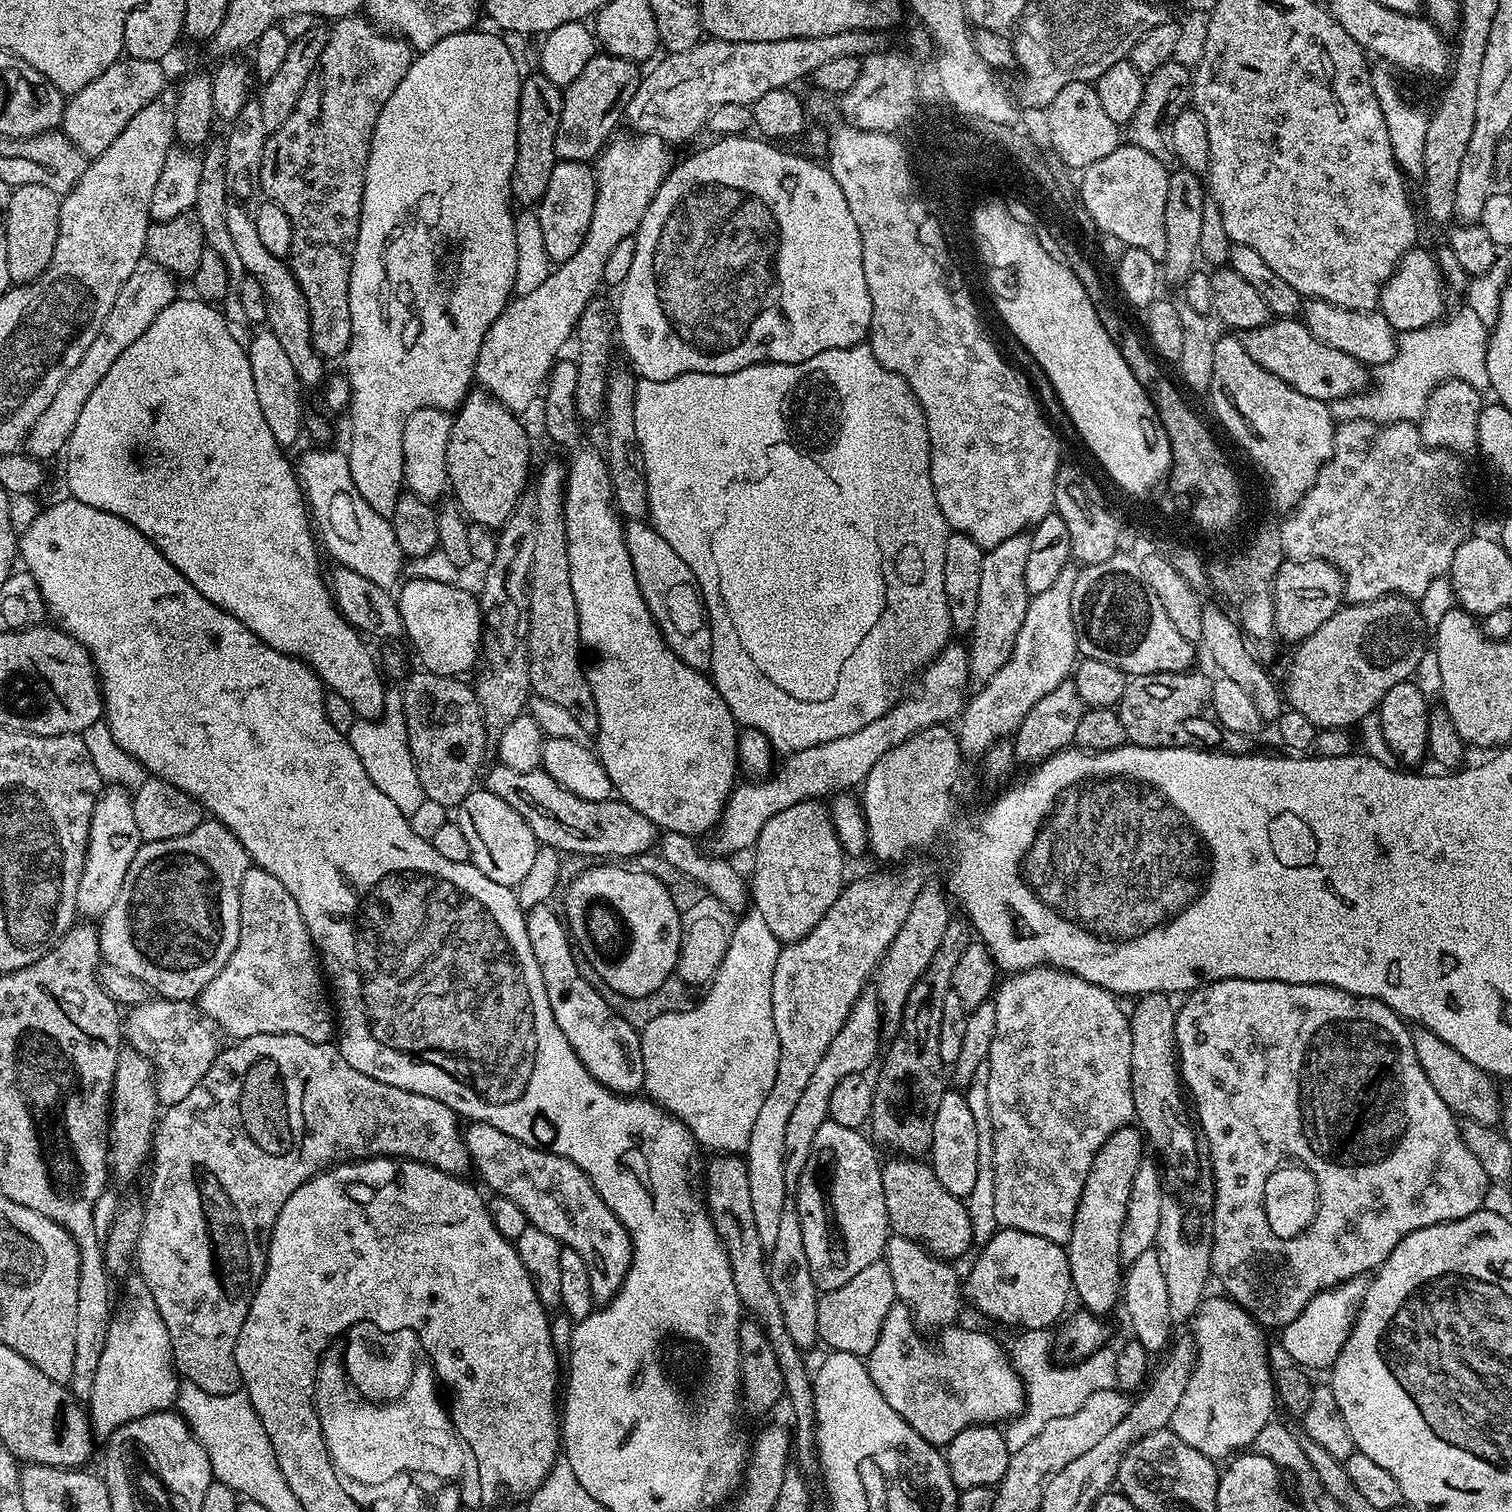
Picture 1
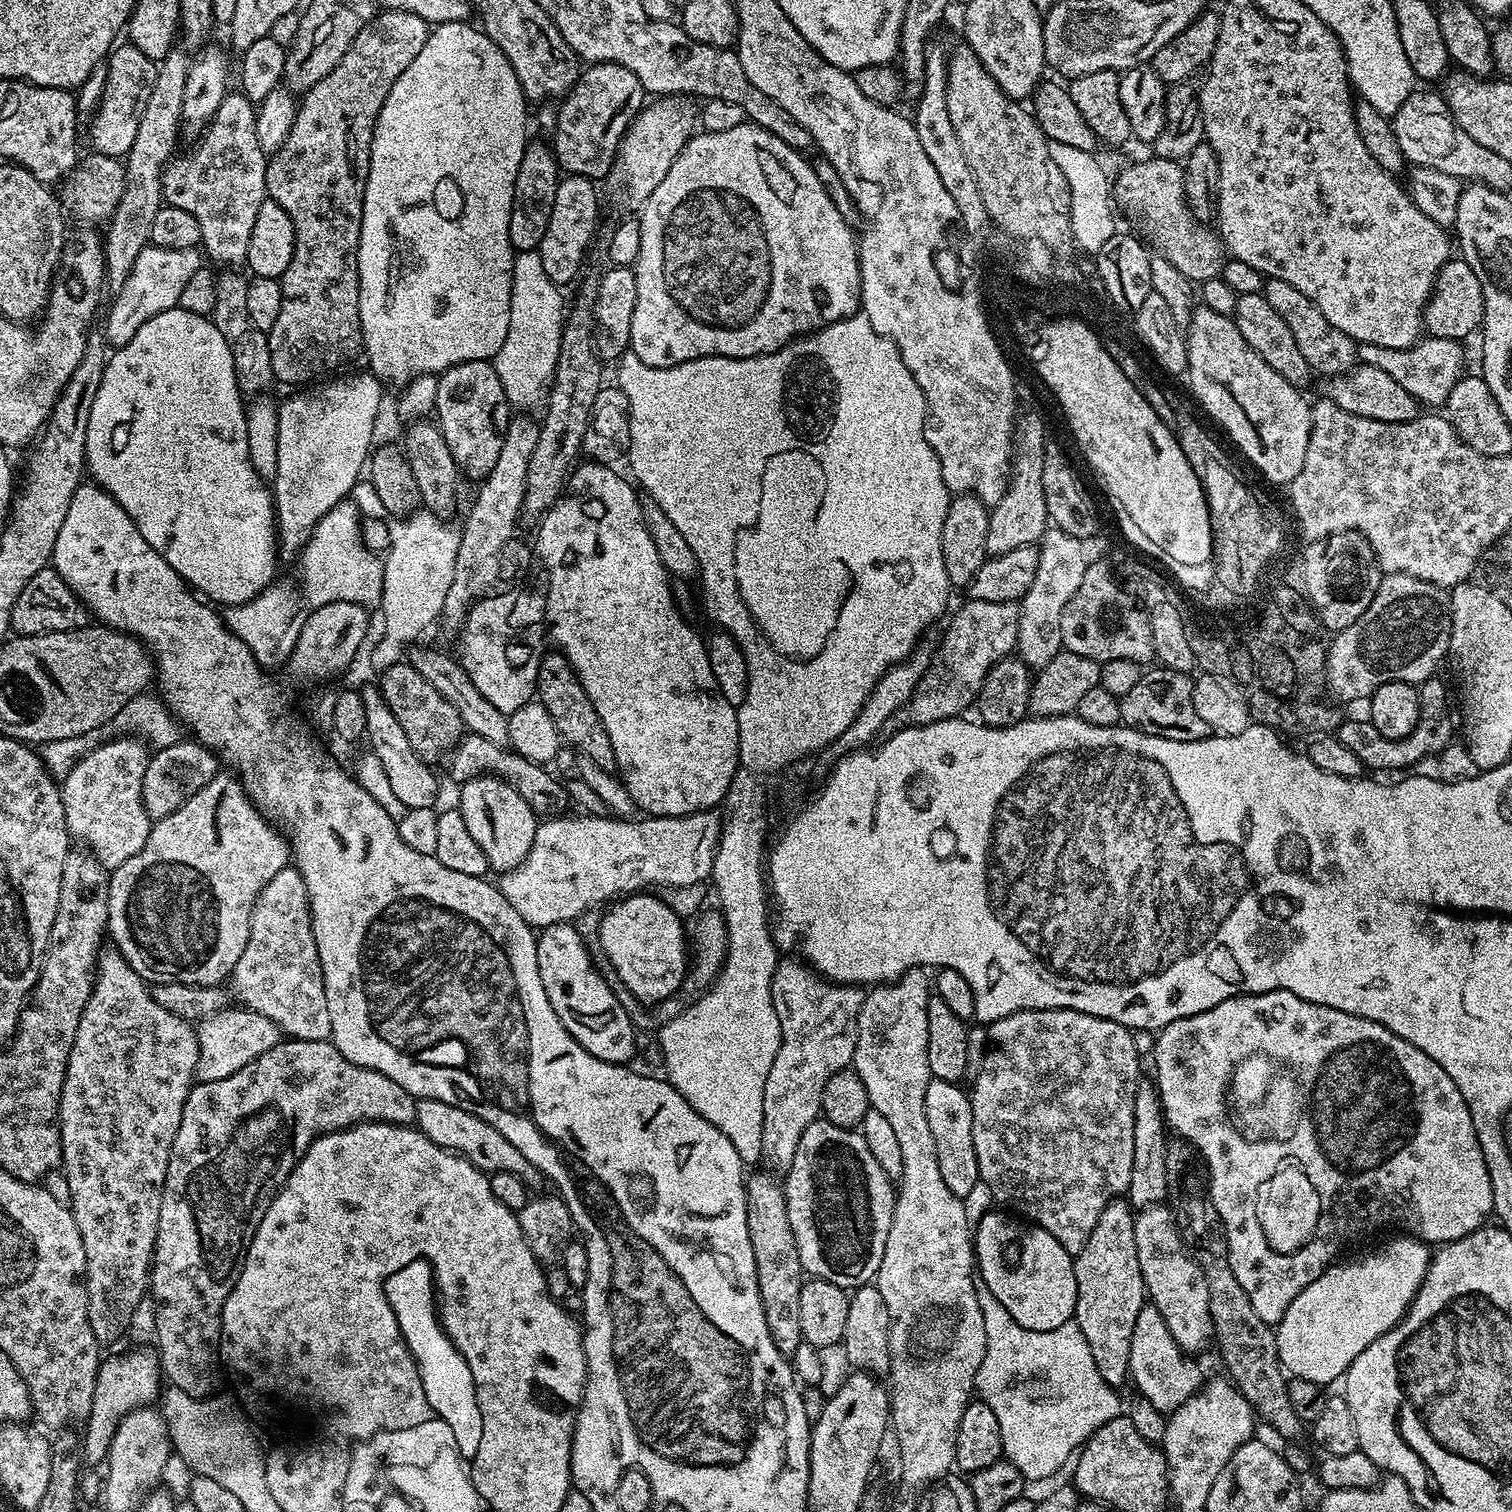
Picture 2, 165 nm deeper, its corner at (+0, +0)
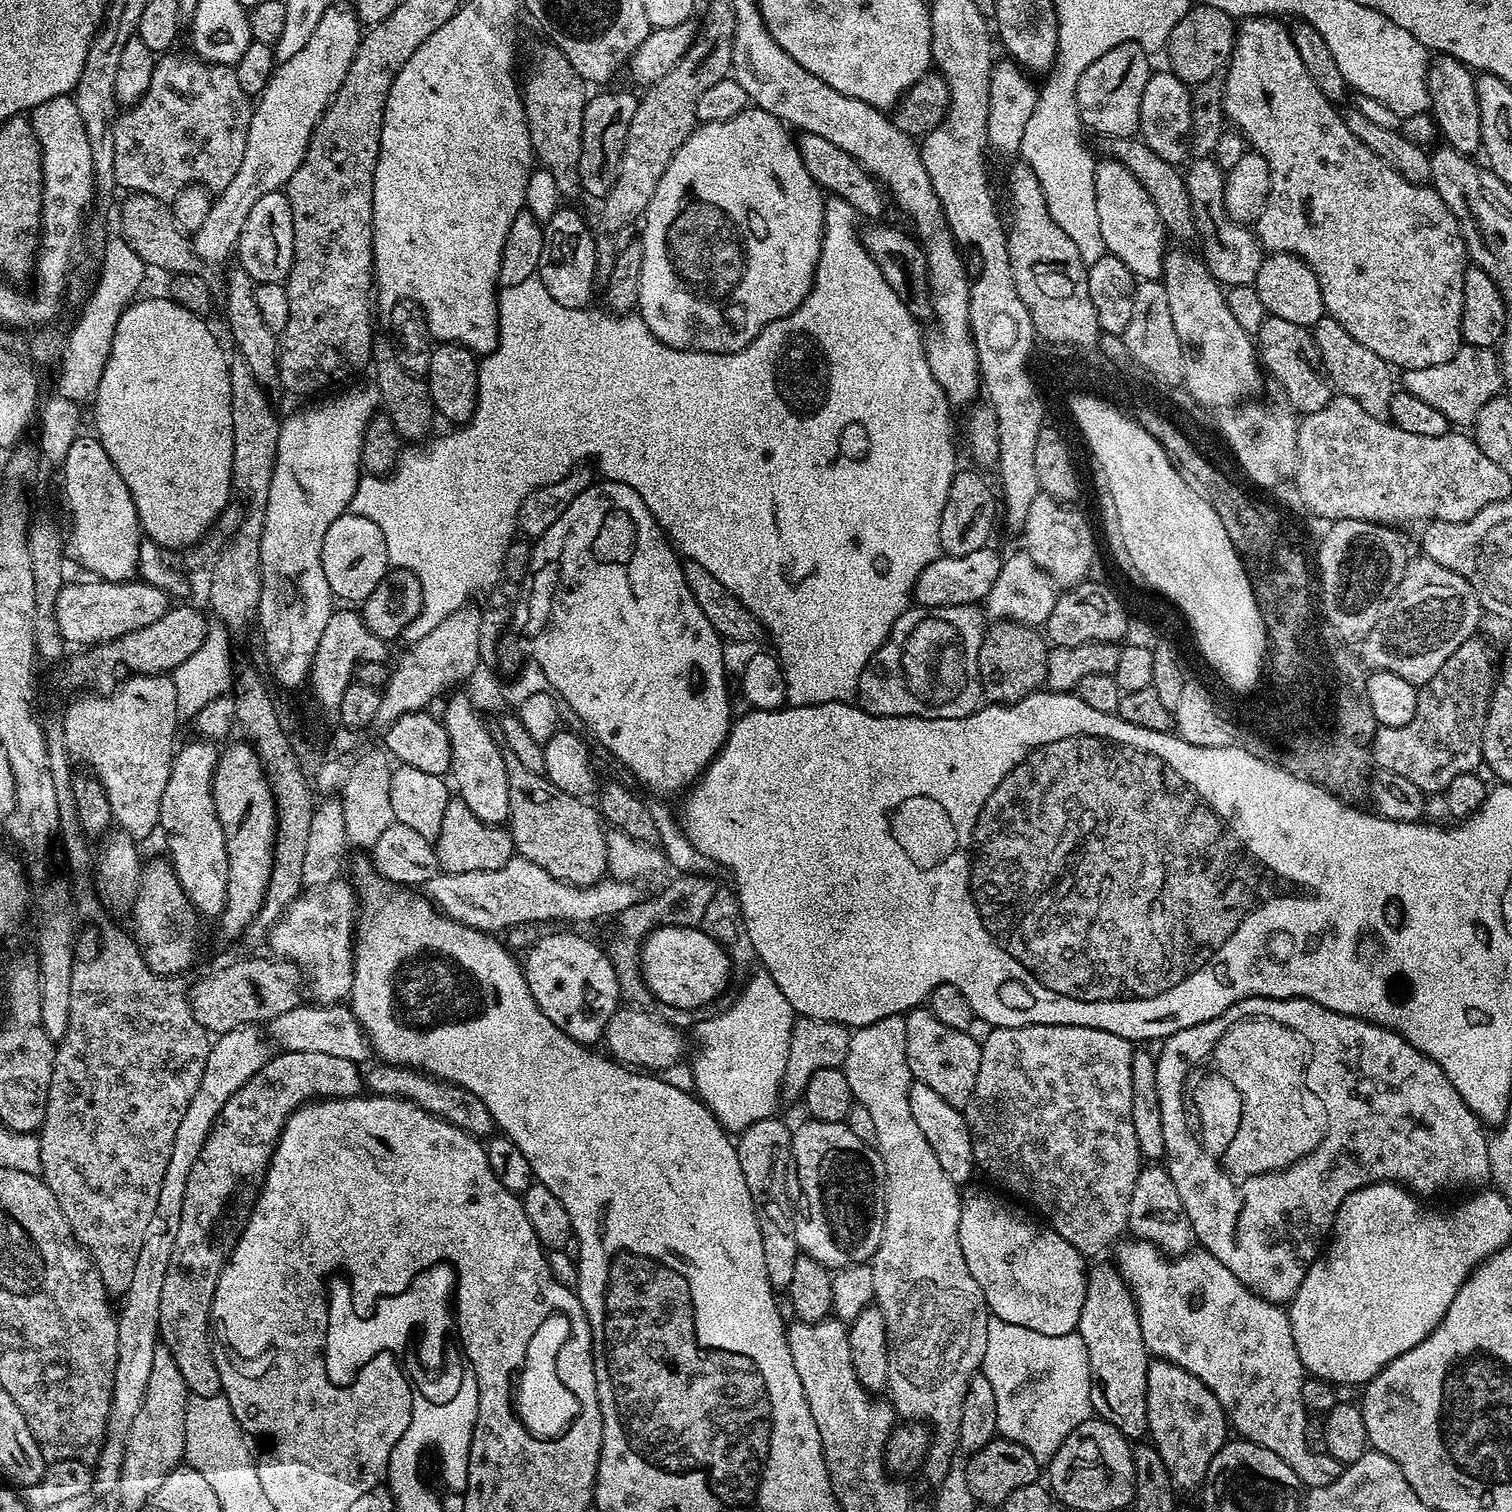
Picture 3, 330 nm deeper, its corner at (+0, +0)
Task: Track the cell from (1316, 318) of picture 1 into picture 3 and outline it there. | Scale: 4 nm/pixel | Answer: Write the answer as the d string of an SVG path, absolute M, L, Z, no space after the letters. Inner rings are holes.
M1464 344L1450 359L1438 366L1405 368L1402 376L1403 391L1414 394L1414 398L1422 398L1422 402L1426 402L1426 406L1434 406L1434 410L1442 410L1449 425L1460 430L1471 429L1475 425L1478 410L1482 410L1484 403L1497 396L1502 388L1497 353L1473 344Z

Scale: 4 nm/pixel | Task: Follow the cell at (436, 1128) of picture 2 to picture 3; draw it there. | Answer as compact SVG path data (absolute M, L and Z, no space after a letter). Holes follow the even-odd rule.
M376 1062L372 1069L367 1069L366 1084L377 1096L397 1096L400 1100L412 1100L420 1108L425 1108L431 1116L458 1126L463 1132L469 1132L477 1138L488 1138L493 1135L494 1125L490 1110L470 1090L457 1084L447 1084L426 1072L417 1072L414 1068L401 1068L395 1064Z

